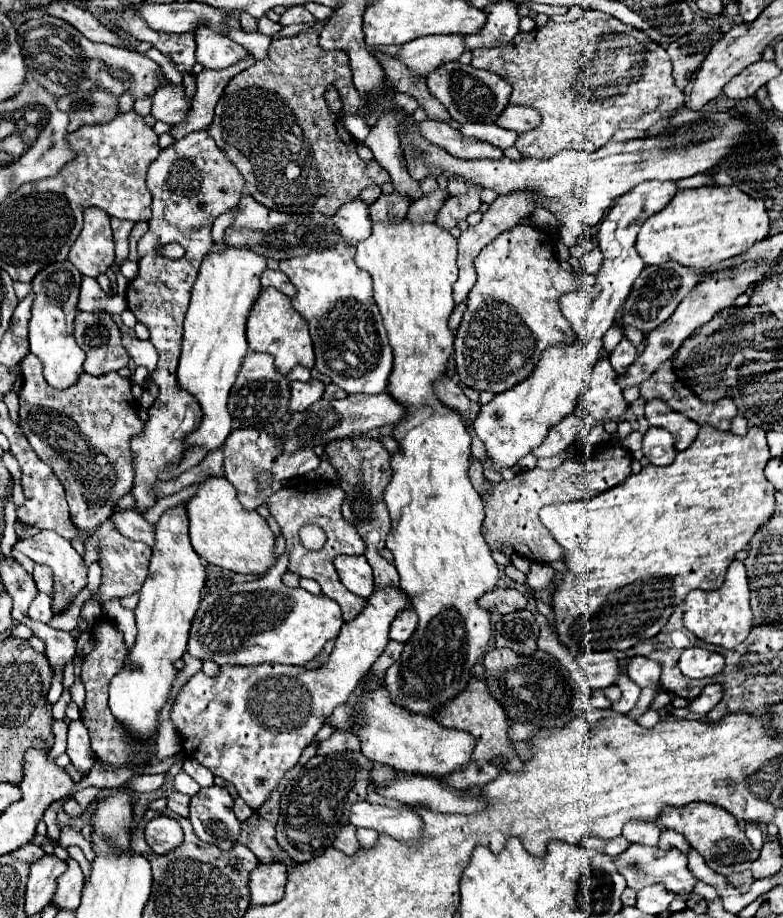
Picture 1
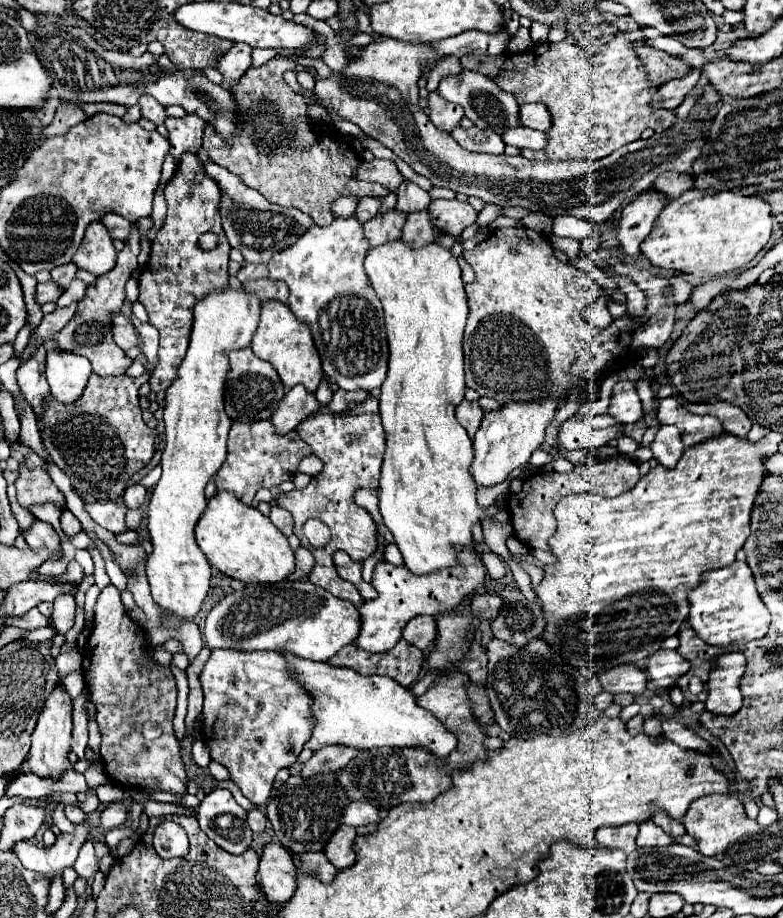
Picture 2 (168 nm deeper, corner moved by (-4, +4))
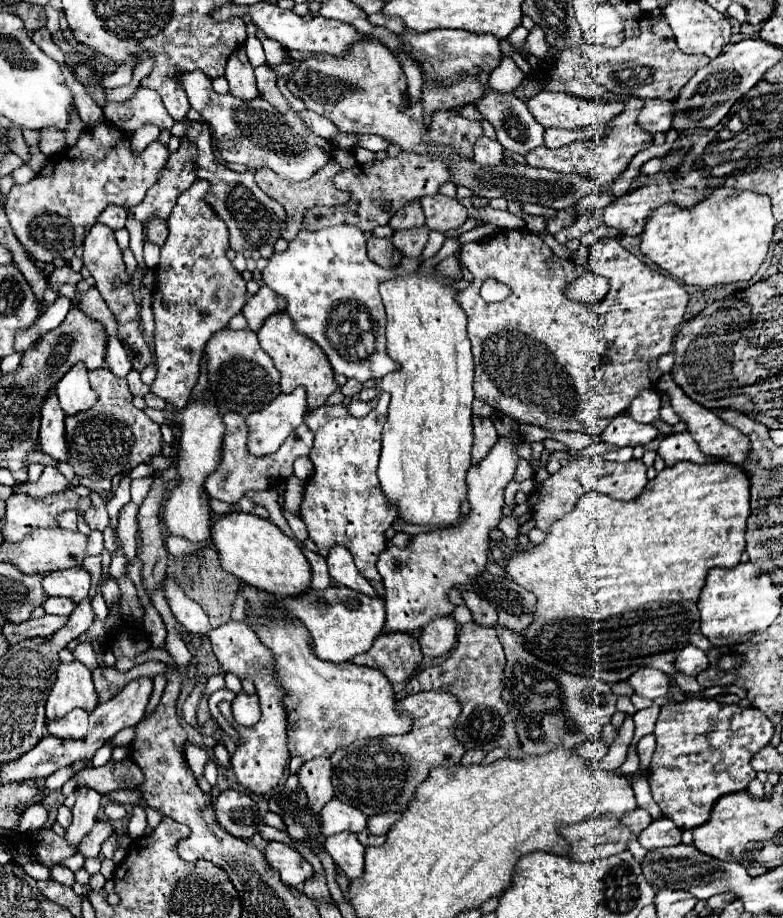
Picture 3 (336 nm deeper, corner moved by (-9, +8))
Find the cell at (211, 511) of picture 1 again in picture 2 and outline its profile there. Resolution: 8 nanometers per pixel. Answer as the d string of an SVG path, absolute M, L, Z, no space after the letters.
M216 491L196 523L196 541L212 567L222 571L228 577L246 581L246 583L278 583L284 581L294 571L294 553L286 541L286 537L274 527L274 523L262 515L258 509L248 507L240 499L236 499L230 491Z

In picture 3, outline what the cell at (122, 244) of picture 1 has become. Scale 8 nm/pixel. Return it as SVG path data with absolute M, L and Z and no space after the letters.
M111 205L111 207L107 207L107 209L97 217L99 223L111 227L113 231L125 227L125 219L127 219L127 211L125 211L123 207L119 207L119 205Z

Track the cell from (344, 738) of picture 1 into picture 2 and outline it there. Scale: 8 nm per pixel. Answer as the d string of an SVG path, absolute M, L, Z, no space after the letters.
M326 745L326 747L314 751L314 755L304 763L304 769L300 775L314 775L318 771L338 771L338 769L346 767L346 763L350 763L358 753L360 753L360 749L356 749L356 747Z

